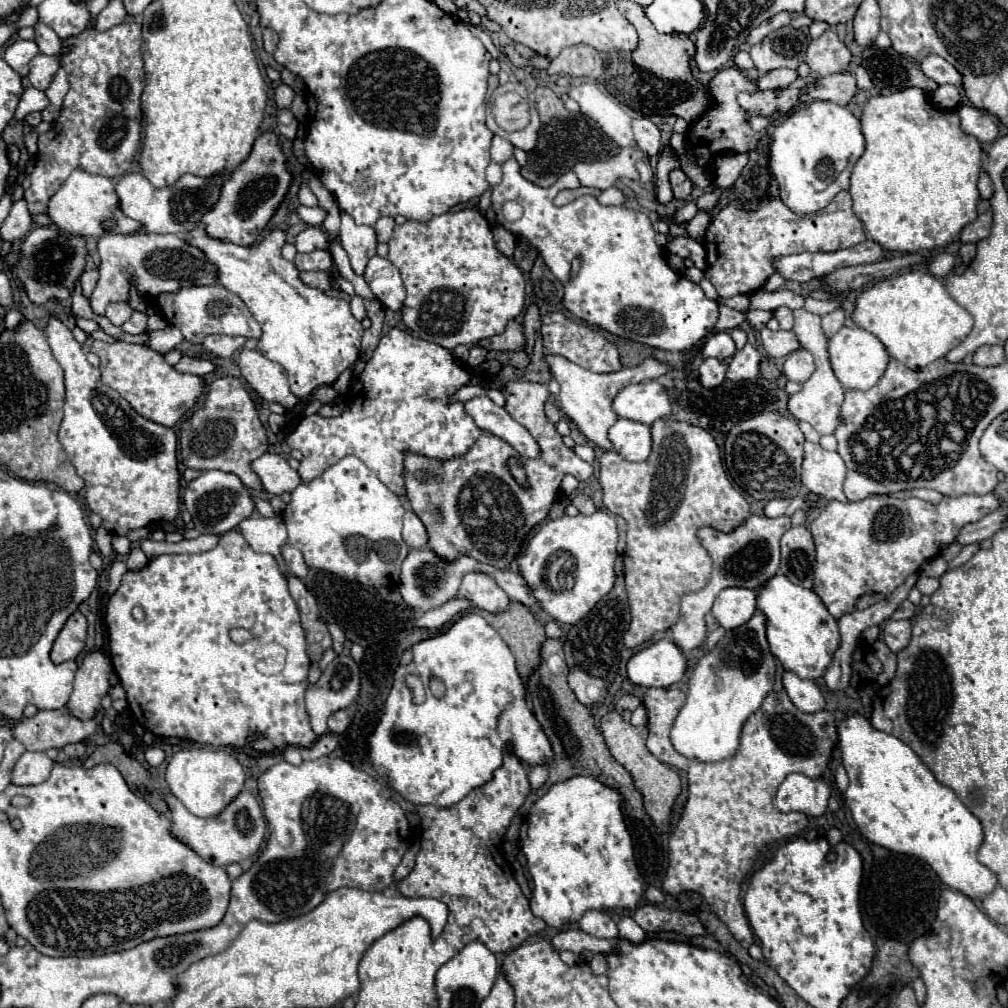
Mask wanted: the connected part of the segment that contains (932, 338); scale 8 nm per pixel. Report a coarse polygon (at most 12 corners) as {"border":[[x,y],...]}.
{"border":[[917,270],[862,291],[852,319],[922,369],[974,327],[944,283]]}

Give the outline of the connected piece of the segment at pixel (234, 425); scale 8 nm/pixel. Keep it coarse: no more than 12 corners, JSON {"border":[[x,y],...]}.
{"border":[[216,379],[180,433],[190,469],[236,473],[250,463],[268,435],[240,379]]}

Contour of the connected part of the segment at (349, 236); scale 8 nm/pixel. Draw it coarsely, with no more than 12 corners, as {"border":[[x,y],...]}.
{"border":[[342,215],[340,243],[356,275],[376,255],[376,231]]}

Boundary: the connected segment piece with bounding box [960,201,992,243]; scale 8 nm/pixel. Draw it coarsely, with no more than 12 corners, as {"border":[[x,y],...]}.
{"border":[[988,201],[978,203],[976,221],[968,223],[962,243],[978,243],[990,235],[992,211]]}

